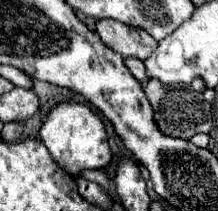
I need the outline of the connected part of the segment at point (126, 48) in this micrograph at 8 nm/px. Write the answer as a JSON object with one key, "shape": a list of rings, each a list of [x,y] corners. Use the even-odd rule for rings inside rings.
{"shape":[[[100,19],[96,31],[104,45],[118,51],[122,57],[136,57],[144,61],[158,45],[158,41],[152,39],[144,29],[128,27],[114,19]]]}

